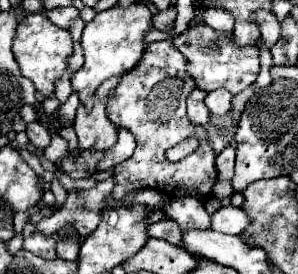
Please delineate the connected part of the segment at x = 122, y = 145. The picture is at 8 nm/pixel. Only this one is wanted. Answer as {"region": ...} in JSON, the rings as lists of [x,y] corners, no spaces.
{"region":[[[120,128],[118,130],[118,142],[106,150],[104,158],[98,164],[98,170],[110,170],[110,168],[118,166],[120,162],[124,162],[134,152],[134,148],[136,148],[134,136],[126,128]]]}

